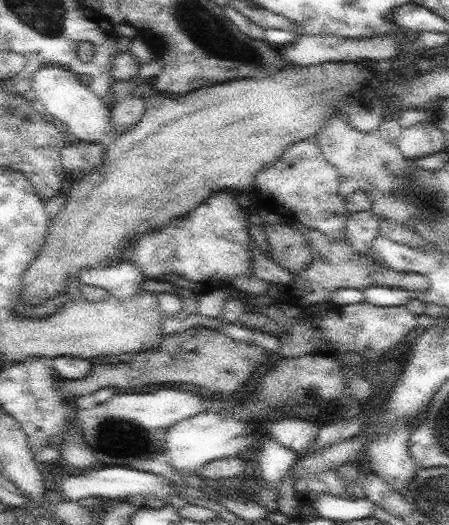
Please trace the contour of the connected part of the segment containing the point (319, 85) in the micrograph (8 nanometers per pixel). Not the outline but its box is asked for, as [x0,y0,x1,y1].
[19,61,372,305]

